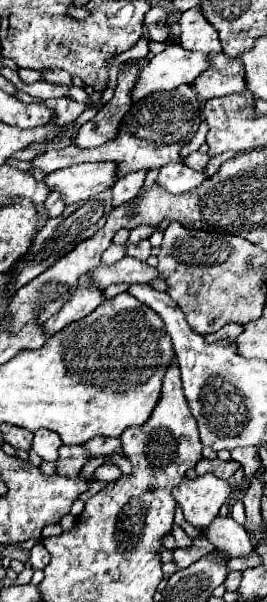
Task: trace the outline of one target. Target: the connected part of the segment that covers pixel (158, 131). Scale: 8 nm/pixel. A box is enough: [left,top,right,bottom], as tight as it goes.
[30,84,200,178]

